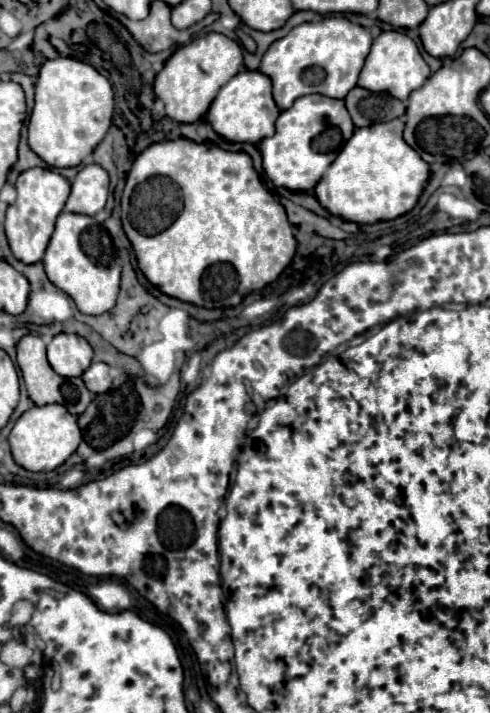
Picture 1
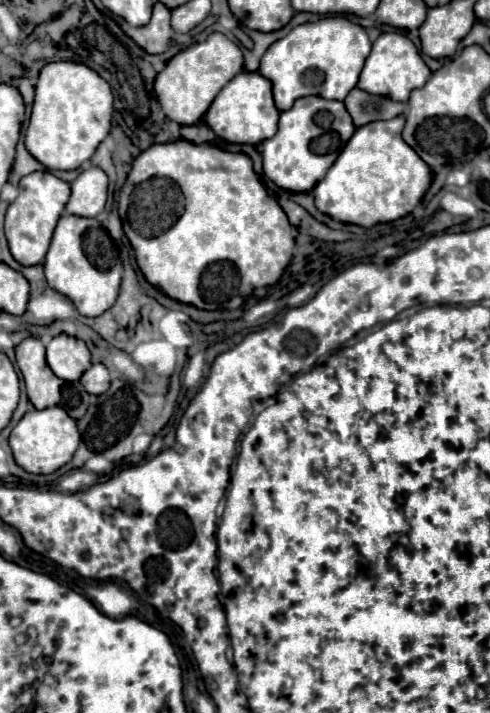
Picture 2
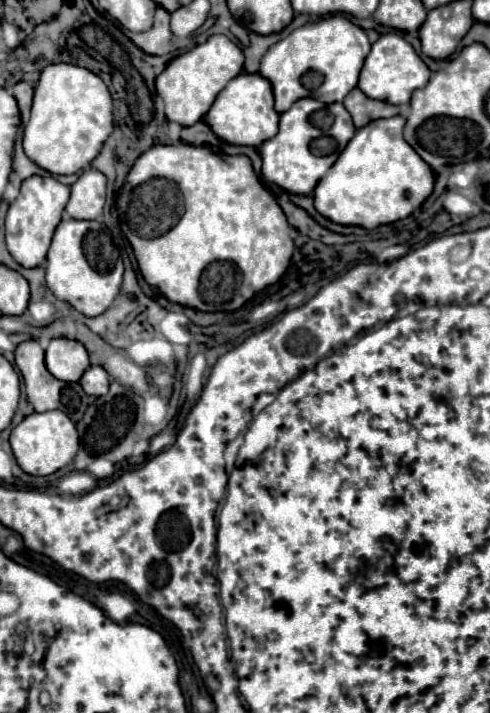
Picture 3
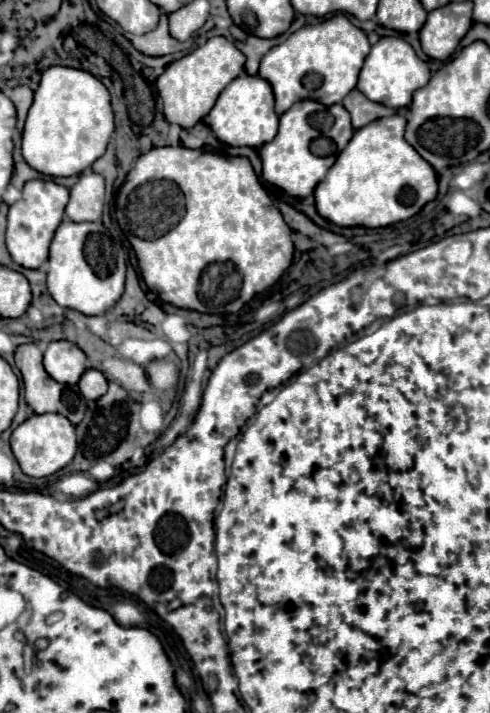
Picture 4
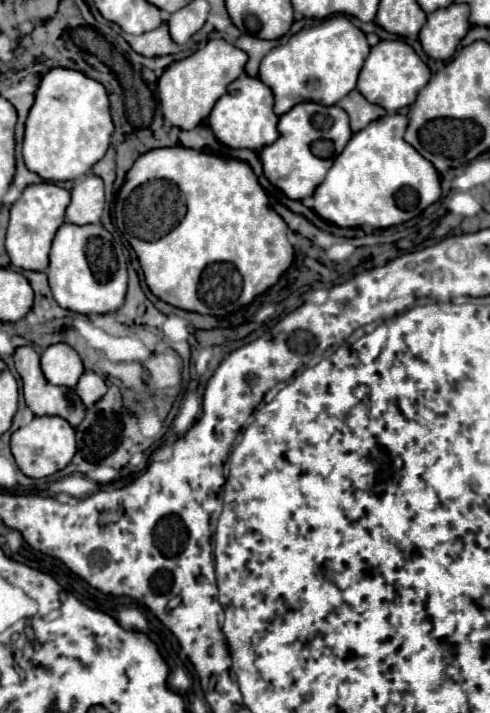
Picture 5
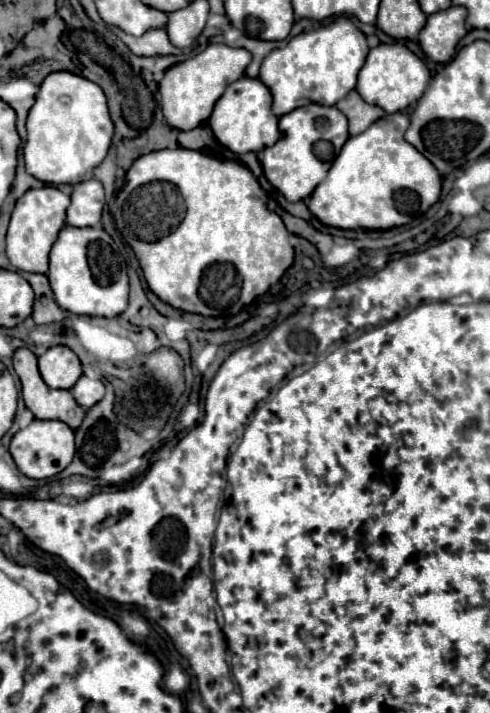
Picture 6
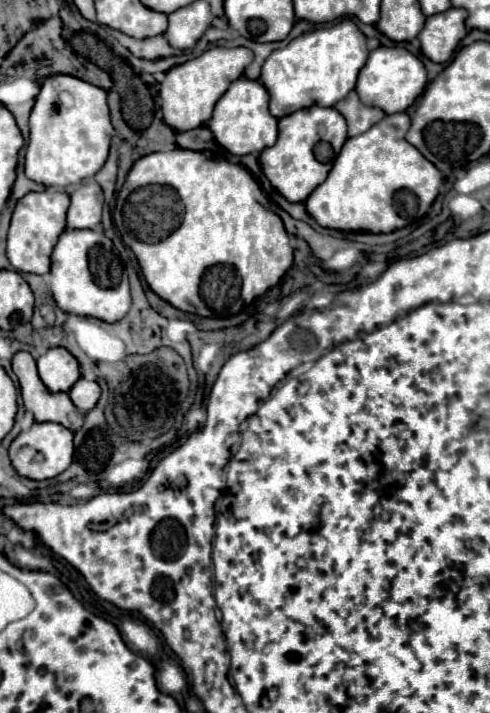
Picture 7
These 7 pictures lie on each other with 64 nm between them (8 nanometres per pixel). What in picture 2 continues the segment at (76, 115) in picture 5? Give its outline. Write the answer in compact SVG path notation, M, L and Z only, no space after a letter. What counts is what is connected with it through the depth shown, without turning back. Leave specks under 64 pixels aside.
M48 62L40 70L40 78L36 84L36 98L30 116L30 124L26 130L26 148L28 152L40 160L48 170L74 170L84 160L90 160L96 146L106 138L112 127L114 112L114 96L112 88L104 78L100 78L92 68L76 62Z

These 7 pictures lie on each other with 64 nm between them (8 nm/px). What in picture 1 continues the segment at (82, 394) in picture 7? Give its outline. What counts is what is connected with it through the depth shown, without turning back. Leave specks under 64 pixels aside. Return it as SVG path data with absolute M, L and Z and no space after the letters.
M94 362L84 374L82 374L84 384L88 386L90 392L102 394L112 386L112 376L110 376L110 366L104 362Z

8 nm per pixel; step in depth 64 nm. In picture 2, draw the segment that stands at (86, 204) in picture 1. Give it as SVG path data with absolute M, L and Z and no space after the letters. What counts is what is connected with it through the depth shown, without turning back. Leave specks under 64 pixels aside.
M98 166L86 168L72 182L72 196L66 204L66 212L74 216L94 218L104 210L106 192L108 192L106 172Z

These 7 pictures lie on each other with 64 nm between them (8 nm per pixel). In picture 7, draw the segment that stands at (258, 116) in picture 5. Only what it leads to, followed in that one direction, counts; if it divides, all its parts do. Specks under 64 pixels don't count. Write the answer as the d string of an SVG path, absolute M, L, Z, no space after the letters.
M240 76L230 84L224 96L214 108L214 116L208 122L208 128L214 132L218 144L222 144L230 154L260 154L264 148L272 146L278 136L278 120L268 110L268 90L258 80L248 80Z

